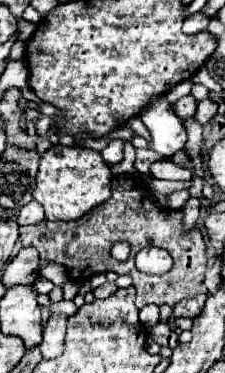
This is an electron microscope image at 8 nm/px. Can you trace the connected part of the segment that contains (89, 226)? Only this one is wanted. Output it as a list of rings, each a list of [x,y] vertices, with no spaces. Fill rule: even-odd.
[[[116,187],[112,191],[112,197],[106,203],[94,207],[82,219],[76,219],[76,221],[42,221],[42,223],[36,223],[36,225],[26,225],[26,227],[20,227],[20,239],[22,239],[24,247],[28,247],[28,245],[36,247],[42,261],[56,261],[56,263],[64,265],[70,273],[70,279],[74,279],[78,283],[84,283],[92,275],[104,273],[104,271],[116,271],[118,275],[130,275],[134,279],[134,287],[138,291],[138,309],[142,309],[144,305],[150,305],[150,303],[154,303],[154,305],[164,305],[164,303],[166,305],[176,305],[180,299],[196,297],[200,293],[208,293],[208,289],[204,287],[206,243],[202,239],[200,229],[194,227],[194,231],[182,231],[182,211],[180,209],[176,211],[176,209],[156,207],[156,205],[152,205],[152,199],[153,197],[148,191],[144,193],[144,187],[132,187],[132,189]],[[116,241],[128,241],[130,247],[132,247],[132,253],[130,253],[128,261],[124,261],[124,263],[112,259],[112,255],[110,255],[110,247]],[[142,247],[162,247],[162,249],[166,249],[174,259],[172,271],[162,275],[162,277],[140,275],[134,267],[134,255]]]

